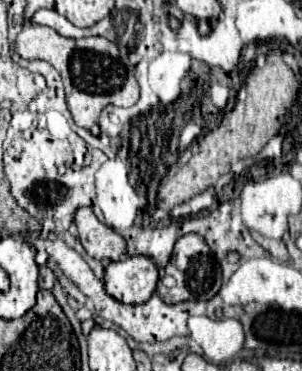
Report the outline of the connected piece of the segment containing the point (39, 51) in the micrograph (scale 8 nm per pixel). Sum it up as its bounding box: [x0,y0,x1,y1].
[16,23,140,129]

